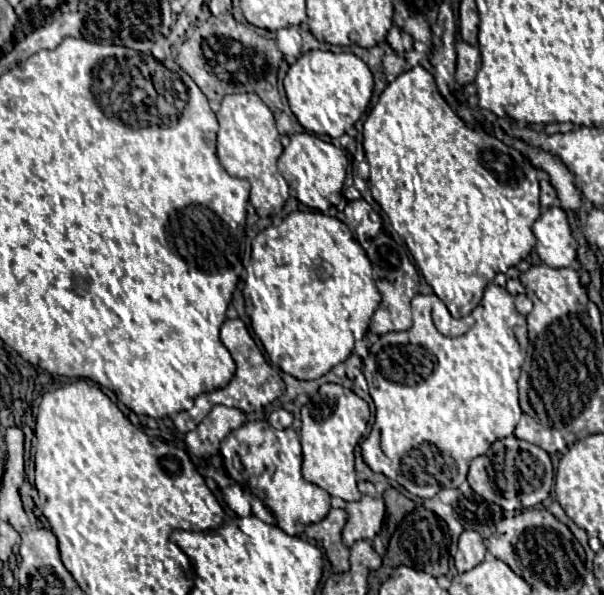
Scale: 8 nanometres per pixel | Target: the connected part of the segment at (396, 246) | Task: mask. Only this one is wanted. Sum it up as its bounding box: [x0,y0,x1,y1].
[355,232,419,336]

